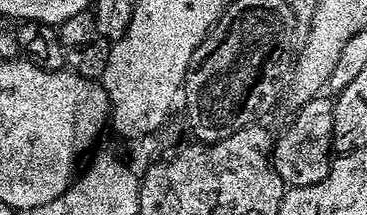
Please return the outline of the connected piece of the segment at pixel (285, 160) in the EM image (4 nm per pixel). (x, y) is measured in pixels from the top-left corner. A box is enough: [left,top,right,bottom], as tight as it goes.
[273,97,334,187]

